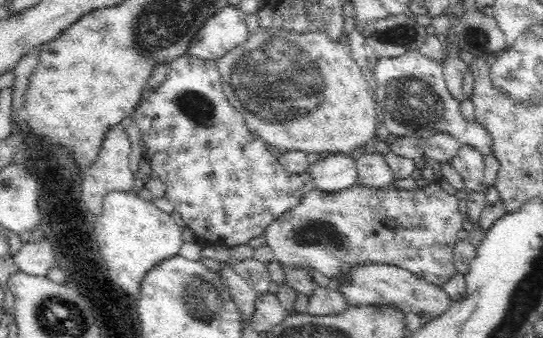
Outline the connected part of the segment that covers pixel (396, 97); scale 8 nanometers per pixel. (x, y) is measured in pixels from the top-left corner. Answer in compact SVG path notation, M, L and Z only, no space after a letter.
M417 49L407 54L387 58L379 56L374 67L376 88L373 90L376 106L381 107L384 125L390 137L417 136L411 130L409 122L417 122L421 112L421 124L415 124L415 130L421 130L418 136L425 140L437 133L453 135L461 145L475 147L483 156L493 156L493 139L489 131L474 120L467 120L461 113L459 99L451 94L443 76L443 58L434 61L421 54Z

